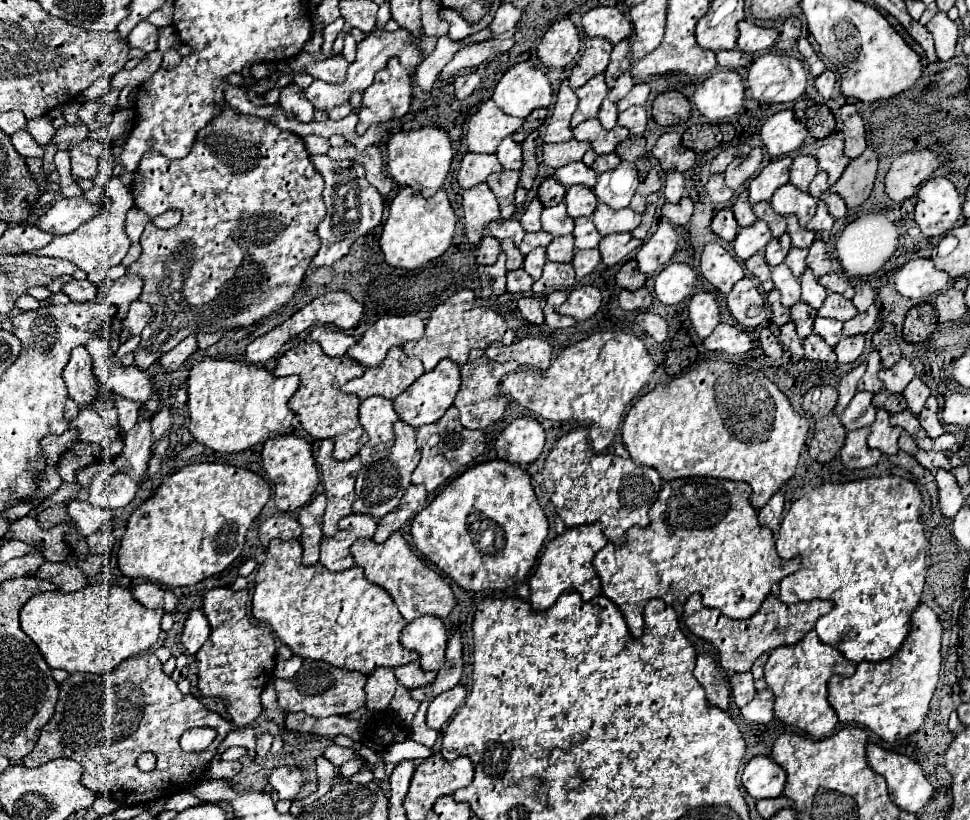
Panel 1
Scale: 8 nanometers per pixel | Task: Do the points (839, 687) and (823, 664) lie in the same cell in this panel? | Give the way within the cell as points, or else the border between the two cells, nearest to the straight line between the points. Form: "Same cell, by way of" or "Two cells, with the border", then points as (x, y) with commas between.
Two cells, with the border (839, 721), (836, 711), (828, 700), (827, 687), (833, 675), (853, 676), (857, 665)

